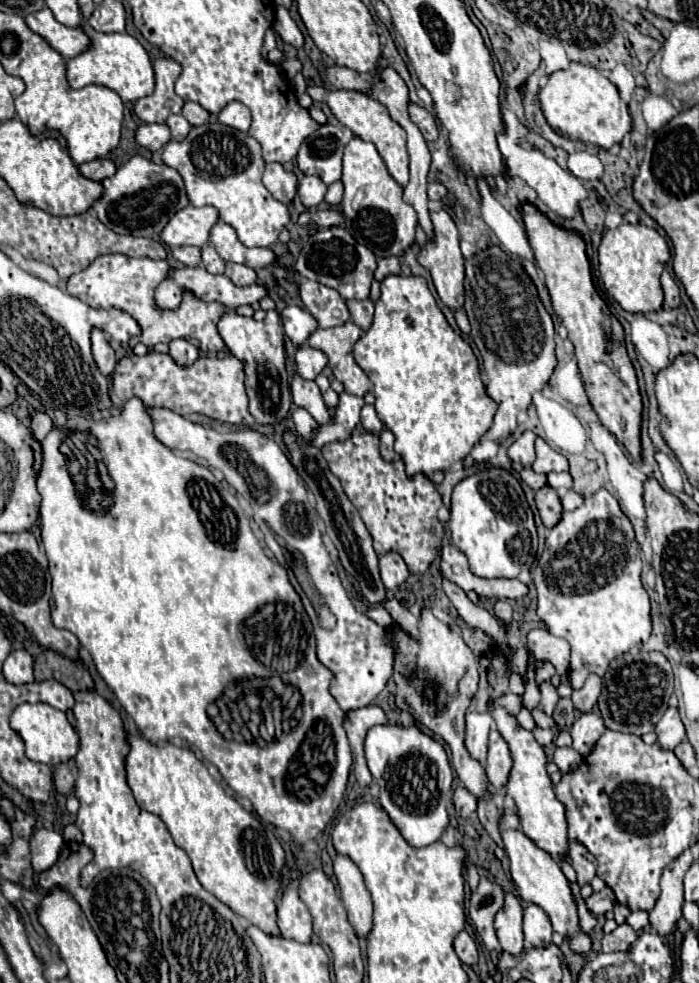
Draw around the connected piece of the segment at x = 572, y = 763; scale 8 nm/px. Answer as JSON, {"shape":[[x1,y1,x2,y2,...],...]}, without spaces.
{"shape":[[557,747,553,761,561,769,561,773,569,773,569,771,575,771,581,765,583,757,572,747]]}

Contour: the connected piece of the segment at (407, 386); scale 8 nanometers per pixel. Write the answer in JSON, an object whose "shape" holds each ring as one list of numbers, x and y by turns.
{"shape":[[387,275,381,281,381,299,375,303,373,325,355,343,353,355,373,383,377,415,393,431,395,451,403,457,409,475,431,475,449,469,469,455,471,447,491,427,497,403,487,395,477,357,469,343,451,329,423,277]]}

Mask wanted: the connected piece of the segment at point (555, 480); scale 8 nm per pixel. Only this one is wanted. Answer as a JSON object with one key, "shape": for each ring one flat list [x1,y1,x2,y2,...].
{"shape":[[563,471,563,473,549,473,547,475,547,483,559,491,559,495,565,495,571,487,573,487,573,477,569,471]]}

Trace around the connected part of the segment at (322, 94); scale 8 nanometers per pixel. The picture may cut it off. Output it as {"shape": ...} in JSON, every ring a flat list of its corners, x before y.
{"shape":[[310,85,307,87,307,93,314,101,324,101,329,105,331,113,343,123,347,125,355,135,359,135,361,139,365,141,371,141,379,155,383,157,389,173,393,175,393,179,399,183,399,185,407,185,409,181,409,161,407,161,407,133,405,129,391,119,391,115,387,113,387,107,375,99,371,99,369,95,365,93,359,93,359,91,339,91,339,89,327,89,323,85]]}

